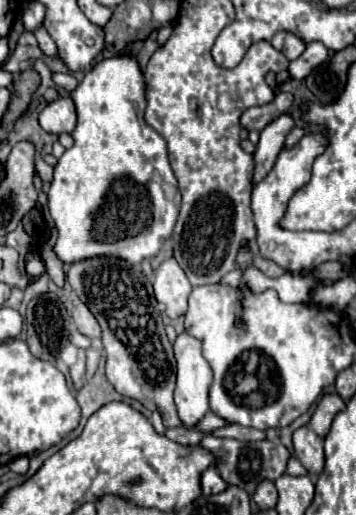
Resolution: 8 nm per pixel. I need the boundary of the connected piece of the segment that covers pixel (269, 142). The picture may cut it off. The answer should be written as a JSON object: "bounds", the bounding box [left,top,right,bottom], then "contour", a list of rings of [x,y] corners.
{"bounds":[252,114,294,184],"contour":[[[282,114],[260,132],[260,142],[252,154],[254,156],[252,184],[258,184],[268,176],[268,172],[272,170],[272,166],[282,150],[284,138],[292,130],[292,126],[294,126],[294,120],[286,114]]]}

